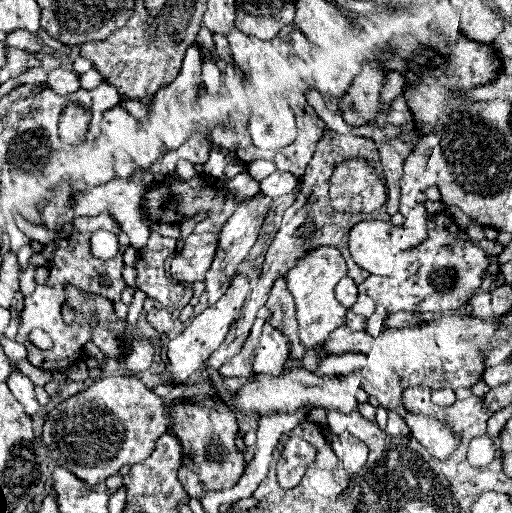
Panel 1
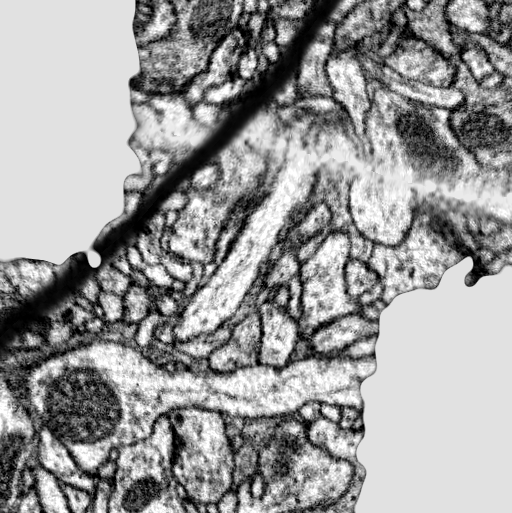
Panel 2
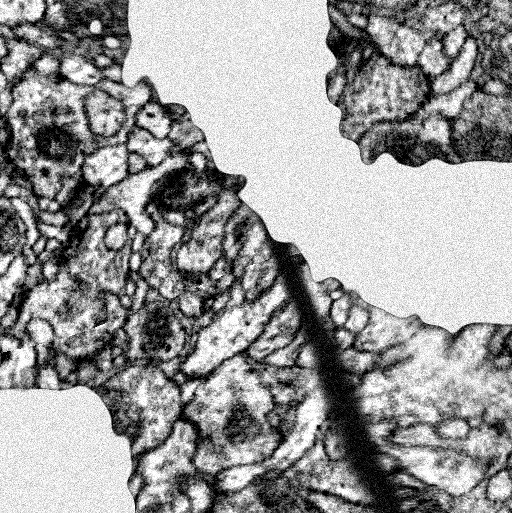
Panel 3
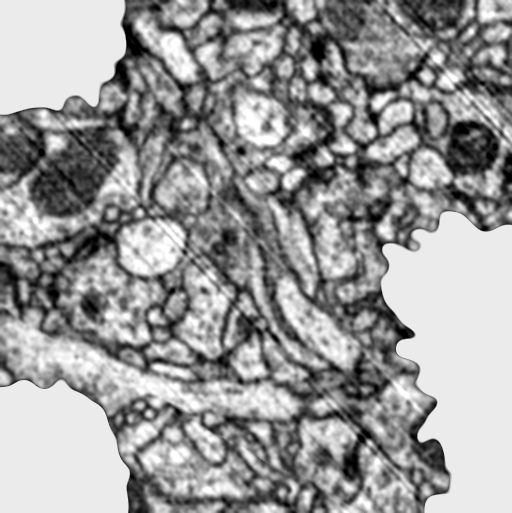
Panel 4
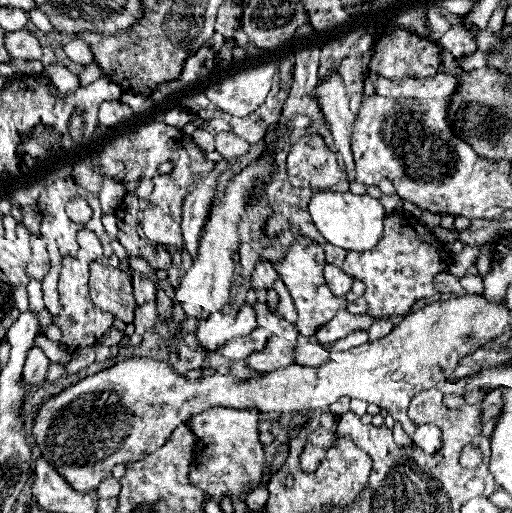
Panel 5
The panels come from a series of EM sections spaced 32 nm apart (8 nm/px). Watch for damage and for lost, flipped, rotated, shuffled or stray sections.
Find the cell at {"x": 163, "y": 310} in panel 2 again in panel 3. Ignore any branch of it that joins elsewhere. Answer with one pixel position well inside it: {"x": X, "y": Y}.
{"x": 190, "y": 305}

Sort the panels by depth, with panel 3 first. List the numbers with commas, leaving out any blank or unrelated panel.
3, 1, 4, 5, 2

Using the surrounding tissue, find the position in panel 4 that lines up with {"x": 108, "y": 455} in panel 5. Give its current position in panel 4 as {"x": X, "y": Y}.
{"x": 428, "y": 463}

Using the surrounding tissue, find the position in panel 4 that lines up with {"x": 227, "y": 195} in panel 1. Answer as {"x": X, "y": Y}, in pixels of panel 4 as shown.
{"x": 309, "y": 190}

